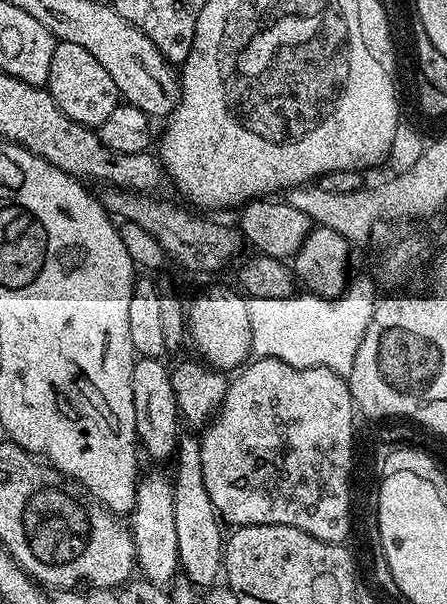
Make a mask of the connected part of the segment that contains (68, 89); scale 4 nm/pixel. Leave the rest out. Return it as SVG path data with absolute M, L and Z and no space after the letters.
M58 41L51 55L51 71L47 88L59 111L63 111L63 115L75 119L75 123L80 125L101 126L107 119L111 119L111 111L115 111L119 103L115 79L107 75L103 63L99 63L99 59L91 55L91 51L66 41Z

